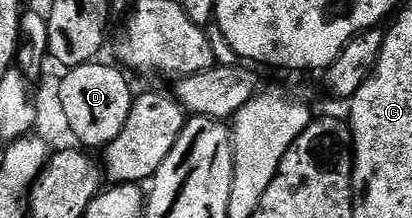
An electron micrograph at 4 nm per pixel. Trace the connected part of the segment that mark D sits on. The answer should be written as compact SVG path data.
M95 62L79 68L71 68L62 76L60 82L61 103L65 109L71 132L76 134L80 145L86 150L105 150L128 122L136 95L126 81L127 73L121 67L113 68L110 64Z

